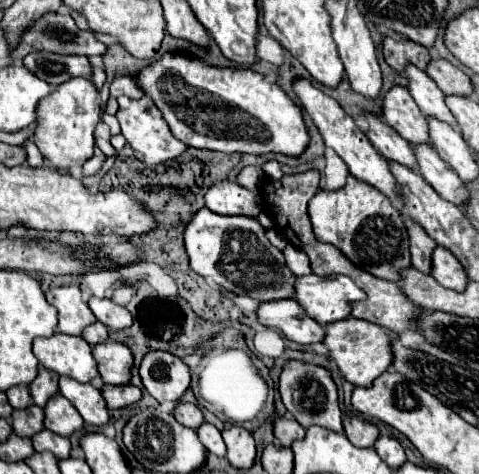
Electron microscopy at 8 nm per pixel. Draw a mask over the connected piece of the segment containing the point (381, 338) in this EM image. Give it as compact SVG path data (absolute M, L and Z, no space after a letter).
M346 318L342 322L334 322L330 326L326 326L326 338L324 338L324 344L330 348L330 354L328 358L332 362L336 362L336 366L340 368L340 372L344 374L344 378L348 382L352 382L354 386L372 386L372 382L382 374L386 372L390 366L392 366L392 334L378 326L378 324L372 324L372 322L366 322L366 320L358 320L358 318Z

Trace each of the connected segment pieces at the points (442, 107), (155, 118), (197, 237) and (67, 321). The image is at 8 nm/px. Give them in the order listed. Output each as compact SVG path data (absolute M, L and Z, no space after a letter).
M406 66L406 78L408 78L408 90L412 94L412 98L416 100L416 104L420 106L420 110L426 116L434 116L450 126L458 126L456 118L452 116L452 112L448 110L446 102L444 102L444 94L442 90L436 86L436 82L422 70L414 68L414 66Z
M122 96L122 98L118 98L118 104L120 104L120 108L118 108L116 118L122 126L122 136L132 146L134 156L140 162L144 162L148 166L154 166L154 164L162 164L166 160L174 160L180 154L184 154L184 150L186 150L184 142L180 142L172 136L166 120L162 118L162 112L156 108L154 100L150 100L148 96L140 98L140 100L132 100L132 98Z
M202 208L186 226L184 242L190 256L190 268L202 278L212 278L218 286L250 296L258 302L294 298L296 276L288 270L282 250L274 248L264 236L258 220L246 216L220 216Z
M60 286L44 292L46 300L58 308L58 330L64 334L80 336L82 330L96 322L96 316L88 310L88 304L82 300L78 286Z

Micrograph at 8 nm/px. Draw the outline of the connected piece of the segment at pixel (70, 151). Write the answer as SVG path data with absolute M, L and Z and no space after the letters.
M72 78L56 86L56 90L40 102L38 128L32 140L38 144L44 158L58 170L68 170L72 164L84 164L94 150L94 128L100 114L100 94L92 80Z

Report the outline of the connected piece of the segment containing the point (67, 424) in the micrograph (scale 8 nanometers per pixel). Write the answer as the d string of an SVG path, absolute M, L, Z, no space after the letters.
M54 394L44 406L44 426L60 436L70 436L82 424L82 416L62 394Z

